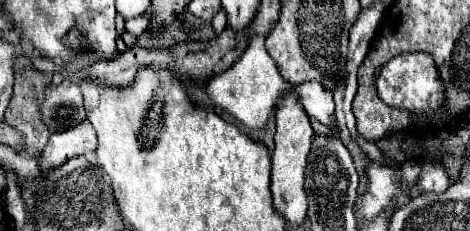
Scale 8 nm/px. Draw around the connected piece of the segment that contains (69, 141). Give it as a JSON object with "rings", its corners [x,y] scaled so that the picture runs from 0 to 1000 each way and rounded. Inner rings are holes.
{"rings":[[[174,528],[149,563],[119,571],[102,597],[102,623],[81,667],[81,727],[102,753],[140,693],[204,649],[204,571],[187,528]]]}

